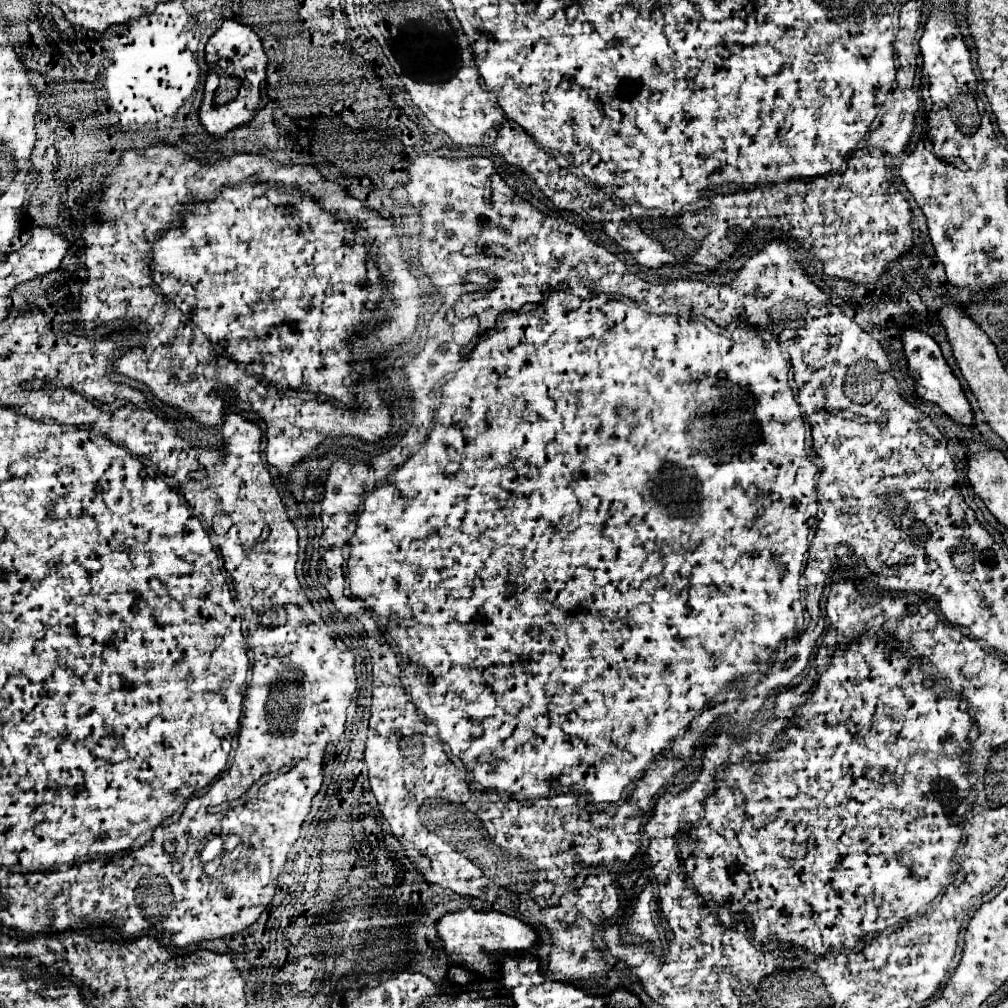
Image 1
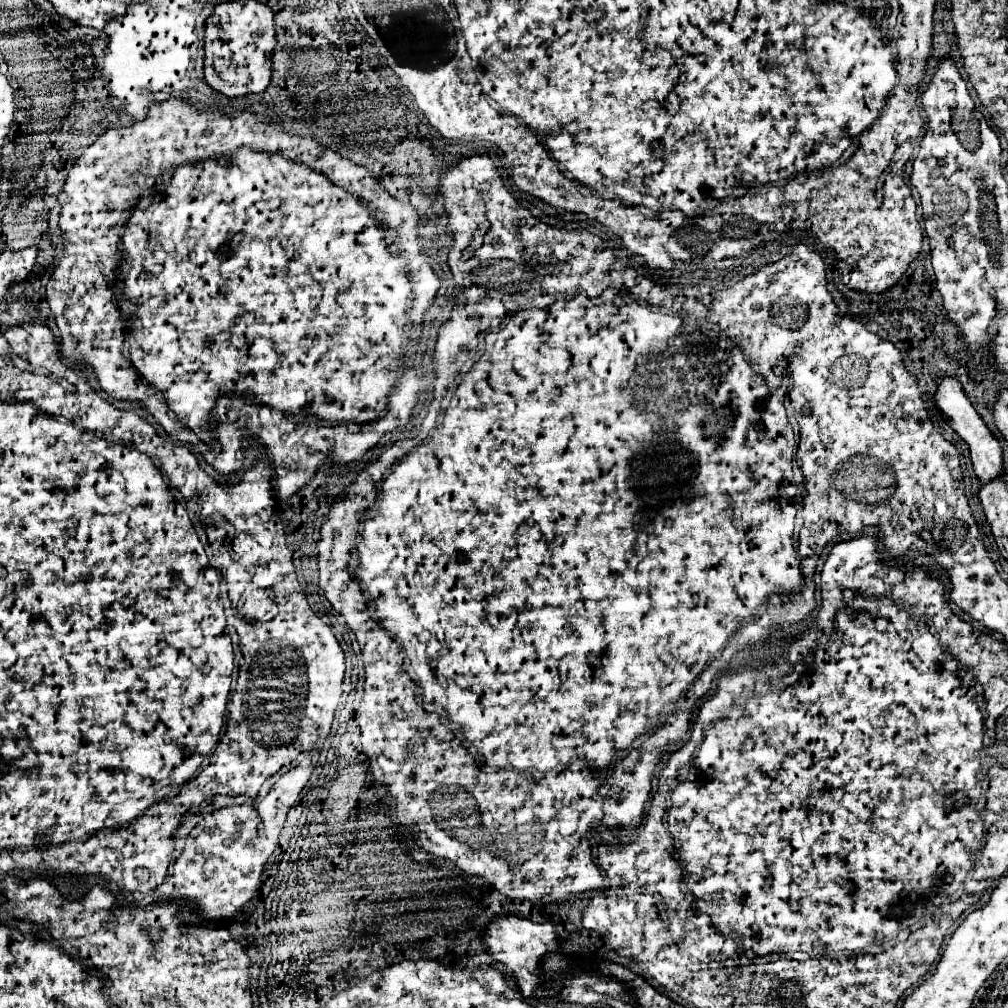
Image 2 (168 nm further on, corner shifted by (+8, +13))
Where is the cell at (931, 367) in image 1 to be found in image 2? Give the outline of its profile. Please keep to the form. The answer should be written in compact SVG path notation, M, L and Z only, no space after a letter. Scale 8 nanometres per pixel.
M943 375L937 381L937 391L935 391L935 405L939 407L939 411L943 413L943 419L959 433L959 437L969 445L971 451L971 461L973 461L973 469L977 473L977 477L981 479L981 483L987 483L999 475L1003 475L1003 459L1001 459L1001 445L995 439L995 435L987 429L987 425L983 423L983 419L979 417L979 413L975 411L975 407L971 405L969 397L965 395L961 383L957 377L949 377Z

